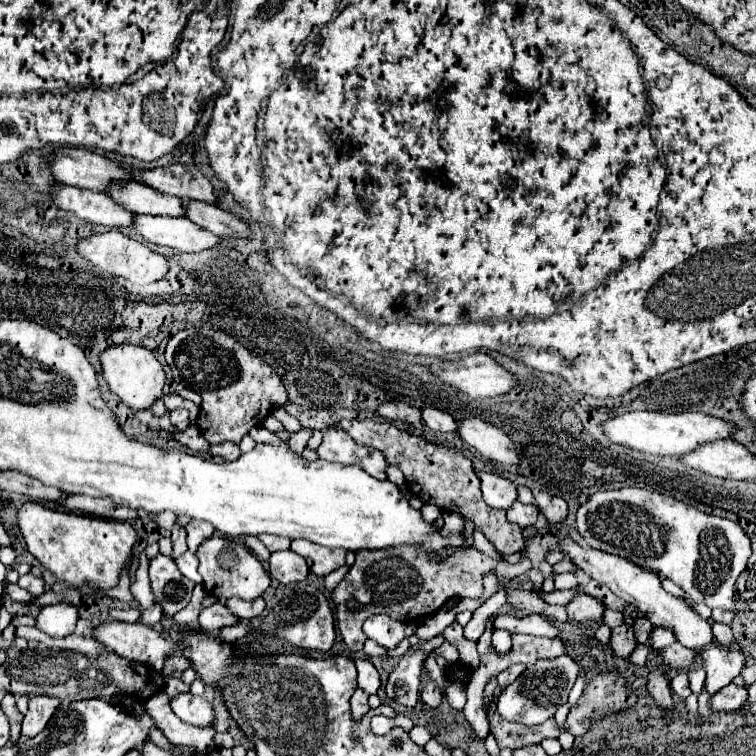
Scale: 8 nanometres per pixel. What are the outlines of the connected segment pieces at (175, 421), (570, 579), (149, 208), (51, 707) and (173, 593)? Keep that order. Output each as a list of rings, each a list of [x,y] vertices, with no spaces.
[[[180,408],[180,410],[172,410],[170,412],[170,422],[172,422],[172,426],[176,426],[176,428],[186,428],[188,426],[188,410],[184,410],[184,408]]]
[[[574,572],[558,574],[554,582],[556,582],[556,588],[558,588],[558,590],[566,590],[566,588],[576,588],[576,586],[578,586],[578,578],[576,578]]]
[[[126,184],[122,192],[118,188],[110,188],[108,196],[126,204],[126,208],[136,214],[152,214],[152,216],[186,216],[182,202],[170,194],[162,194],[144,184]]]
[[[32,696],[30,698],[30,710],[28,710],[28,714],[24,716],[24,722],[22,722],[24,738],[34,738],[40,730],[44,730],[58,706],[60,706],[58,698]]]
[[[158,554],[148,562],[150,586],[156,602],[162,604],[168,616],[174,616],[190,602],[194,582],[188,580],[170,556]]]

